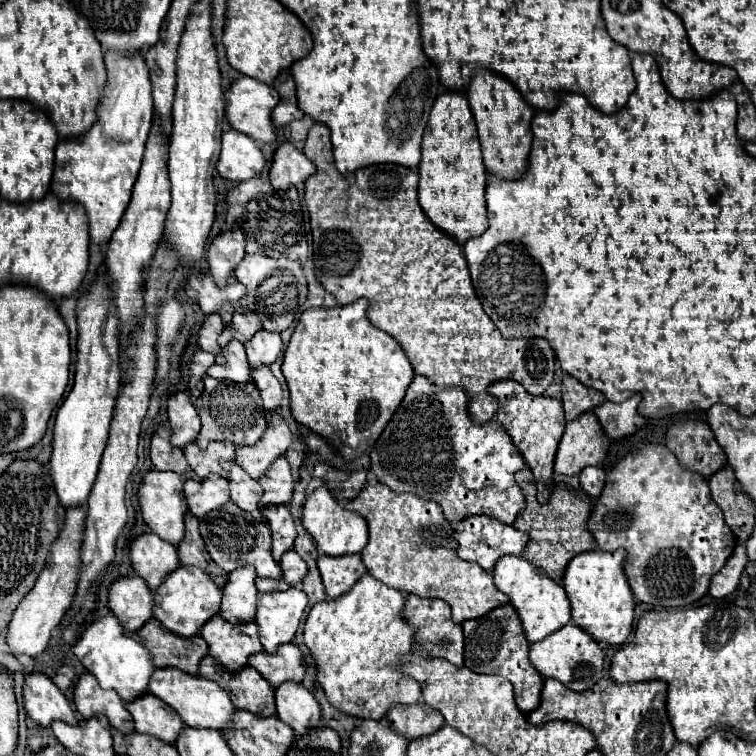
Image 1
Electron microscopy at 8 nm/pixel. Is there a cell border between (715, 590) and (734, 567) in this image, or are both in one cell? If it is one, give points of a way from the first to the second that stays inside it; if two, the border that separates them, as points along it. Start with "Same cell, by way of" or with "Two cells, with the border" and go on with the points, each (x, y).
Same cell, by way of (729, 583)

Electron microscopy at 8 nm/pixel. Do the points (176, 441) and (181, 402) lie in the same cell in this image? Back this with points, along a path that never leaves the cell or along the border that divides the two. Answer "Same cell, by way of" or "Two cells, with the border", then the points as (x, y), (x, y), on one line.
Same cell, by way of (189, 422)

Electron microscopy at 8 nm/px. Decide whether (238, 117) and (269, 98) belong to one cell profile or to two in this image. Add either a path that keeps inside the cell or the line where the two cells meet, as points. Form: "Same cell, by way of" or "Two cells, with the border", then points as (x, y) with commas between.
Same cell, by way of (237, 116), (242, 106)

